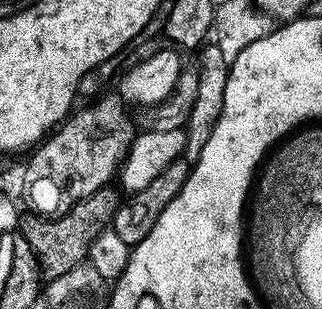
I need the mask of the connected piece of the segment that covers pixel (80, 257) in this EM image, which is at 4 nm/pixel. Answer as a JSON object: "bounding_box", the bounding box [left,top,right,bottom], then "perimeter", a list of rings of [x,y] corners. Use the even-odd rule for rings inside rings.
{"bounding_box":[19,186,122,280],"perimeter":[[[111,186],[101,187],[90,197],[74,204],[64,215],[49,217],[28,213],[25,219],[23,216],[19,220],[19,234],[34,249],[40,274],[45,280],[62,277],[62,273],[70,273],[70,269],[87,260],[94,237],[109,230],[114,213],[122,202],[121,196],[116,196],[112,190]]]}

